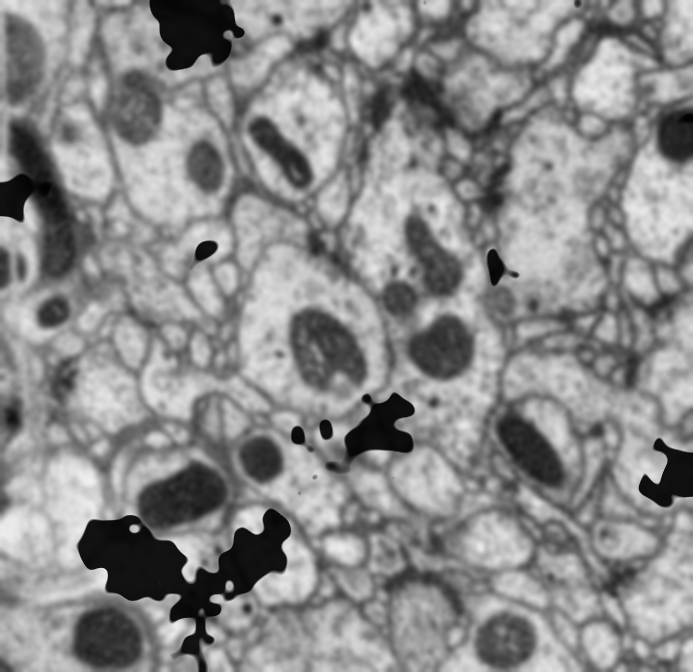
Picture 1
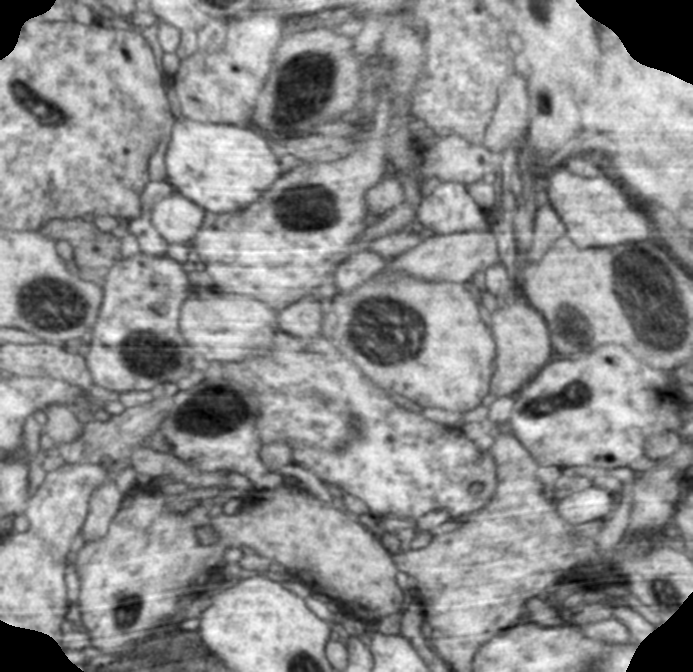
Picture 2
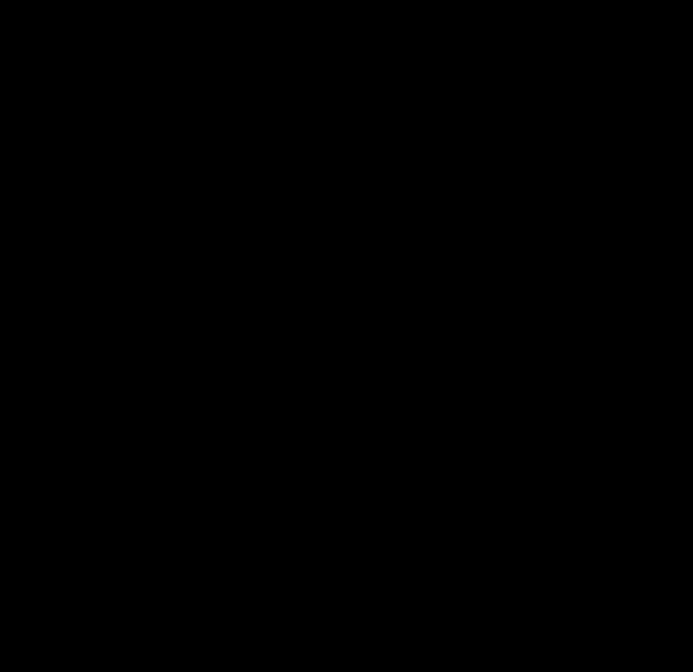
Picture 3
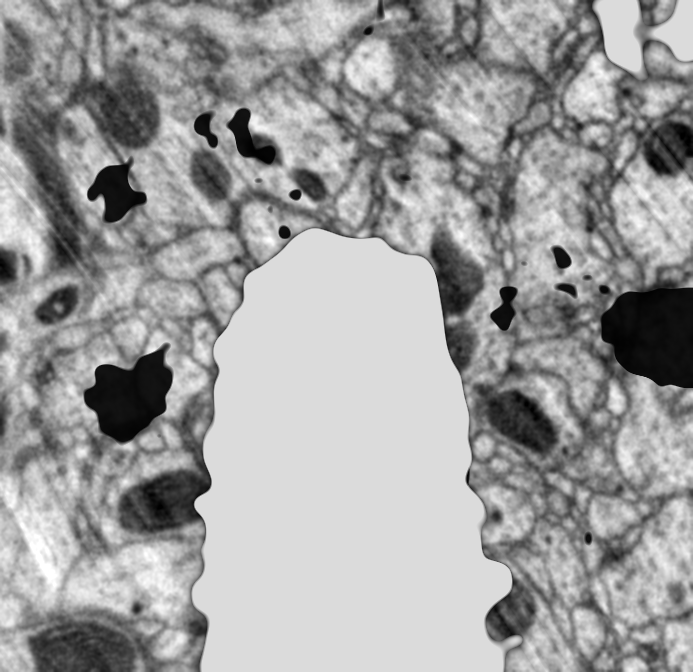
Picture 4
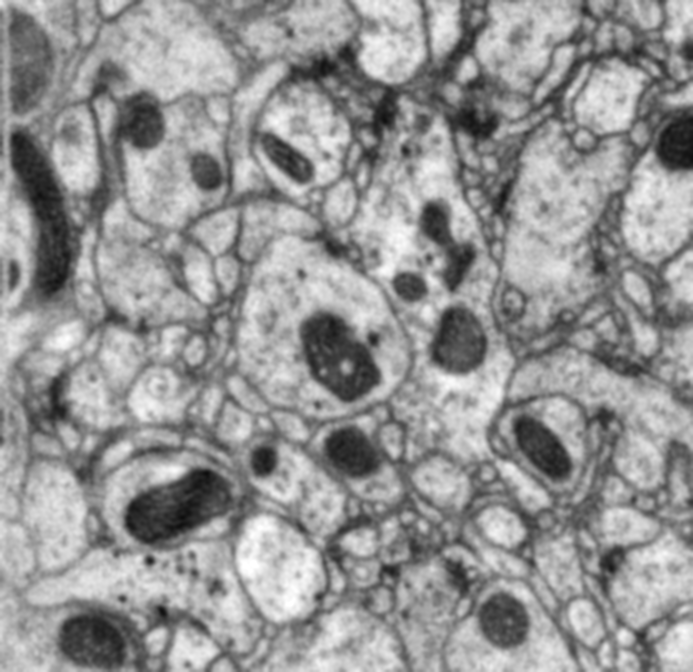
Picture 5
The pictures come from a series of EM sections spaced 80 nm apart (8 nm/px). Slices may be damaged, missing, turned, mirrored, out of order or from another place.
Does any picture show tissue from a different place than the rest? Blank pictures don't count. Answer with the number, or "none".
none

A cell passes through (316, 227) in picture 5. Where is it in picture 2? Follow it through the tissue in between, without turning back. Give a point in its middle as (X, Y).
(521, 342)

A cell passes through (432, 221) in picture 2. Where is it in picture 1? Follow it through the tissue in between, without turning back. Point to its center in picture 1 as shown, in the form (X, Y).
(201, 350)

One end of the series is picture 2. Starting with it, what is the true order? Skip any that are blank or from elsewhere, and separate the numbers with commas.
2, 4, 1, 5

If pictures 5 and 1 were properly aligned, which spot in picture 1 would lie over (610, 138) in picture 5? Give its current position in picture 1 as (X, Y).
(616, 125)

